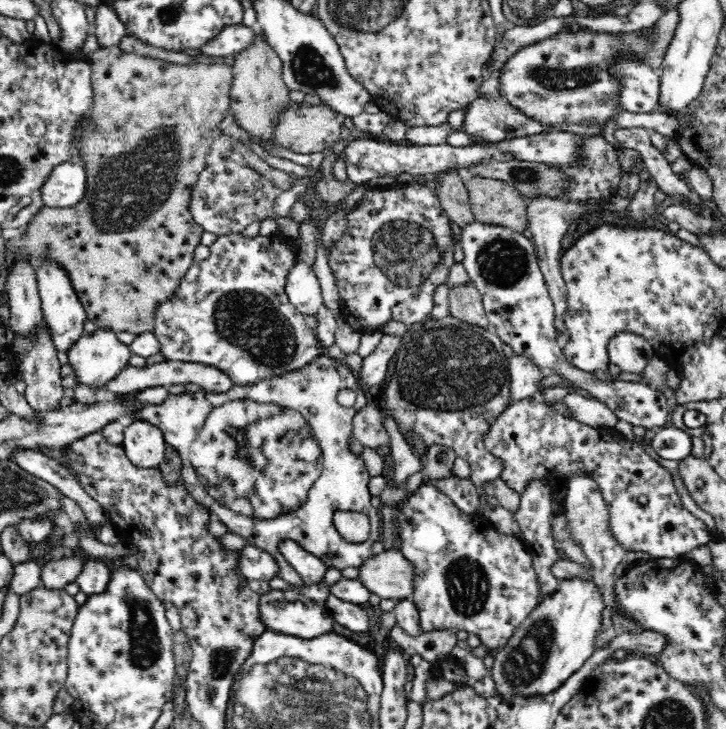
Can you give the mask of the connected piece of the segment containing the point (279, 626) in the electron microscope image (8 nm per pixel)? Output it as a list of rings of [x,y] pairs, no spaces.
[[[272,589],[267,594],[259,595],[259,615],[268,631],[303,639],[316,638],[333,632],[332,624],[335,621],[324,602],[316,602],[300,591],[290,589]]]

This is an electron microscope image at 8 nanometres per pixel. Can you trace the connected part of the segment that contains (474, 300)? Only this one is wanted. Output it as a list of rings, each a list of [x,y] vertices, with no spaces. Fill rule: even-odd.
[[[457,285],[449,290],[450,315],[457,320],[484,329],[489,328],[481,293],[472,285]]]

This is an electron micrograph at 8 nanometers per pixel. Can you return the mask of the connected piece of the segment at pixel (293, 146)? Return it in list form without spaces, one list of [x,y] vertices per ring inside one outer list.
[[[290,100],[288,108],[284,108],[278,116],[278,124],[274,128],[274,143],[276,146],[283,146],[292,152],[301,152],[302,154],[323,152],[337,142],[340,128],[345,123],[349,123],[347,116],[338,114],[324,103],[316,106],[306,102],[295,103]]]

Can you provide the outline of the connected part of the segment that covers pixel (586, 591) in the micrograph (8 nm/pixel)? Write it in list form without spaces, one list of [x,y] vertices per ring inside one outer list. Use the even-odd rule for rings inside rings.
[[[578,577],[561,579],[558,588],[551,595],[542,596],[531,615],[516,627],[510,640],[492,653],[494,664],[490,672],[498,694],[505,697],[547,695],[559,689],[595,651],[596,636],[602,624],[602,612],[604,601],[596,583]]]

